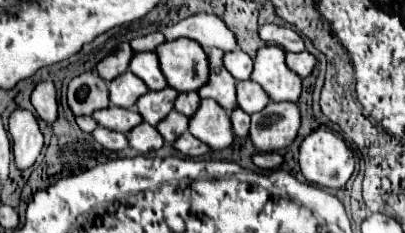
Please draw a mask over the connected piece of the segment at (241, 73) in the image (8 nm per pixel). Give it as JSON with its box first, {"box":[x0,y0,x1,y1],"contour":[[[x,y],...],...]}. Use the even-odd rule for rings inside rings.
{"box":[222,51,252,79],"contour":[[[230,51],[230,53],[224,53],[222,63],[232,73],[234,79],[250,79],[250,73],[252,73],[250,55],[246,55],[242,51]]]}

